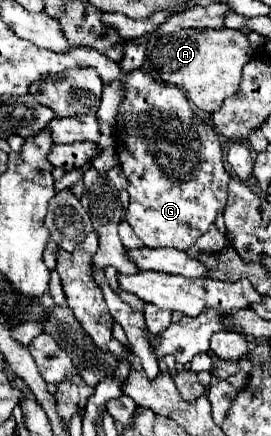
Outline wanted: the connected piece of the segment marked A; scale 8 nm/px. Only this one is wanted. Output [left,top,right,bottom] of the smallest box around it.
[151,28,253,112]

